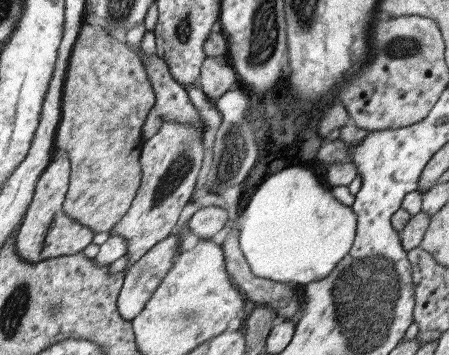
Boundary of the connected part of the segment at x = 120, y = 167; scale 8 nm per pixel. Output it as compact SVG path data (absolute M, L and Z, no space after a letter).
M85 19L68 58L68 68L62 88L60 124L55 136L59 153L68 155L71 162L69 188L63 203L66 216L96 233L111 232L135 202L142 181L140 154L144 139L142 126L156 102L152 83L140 55L116 37L110 36L98 23Z

